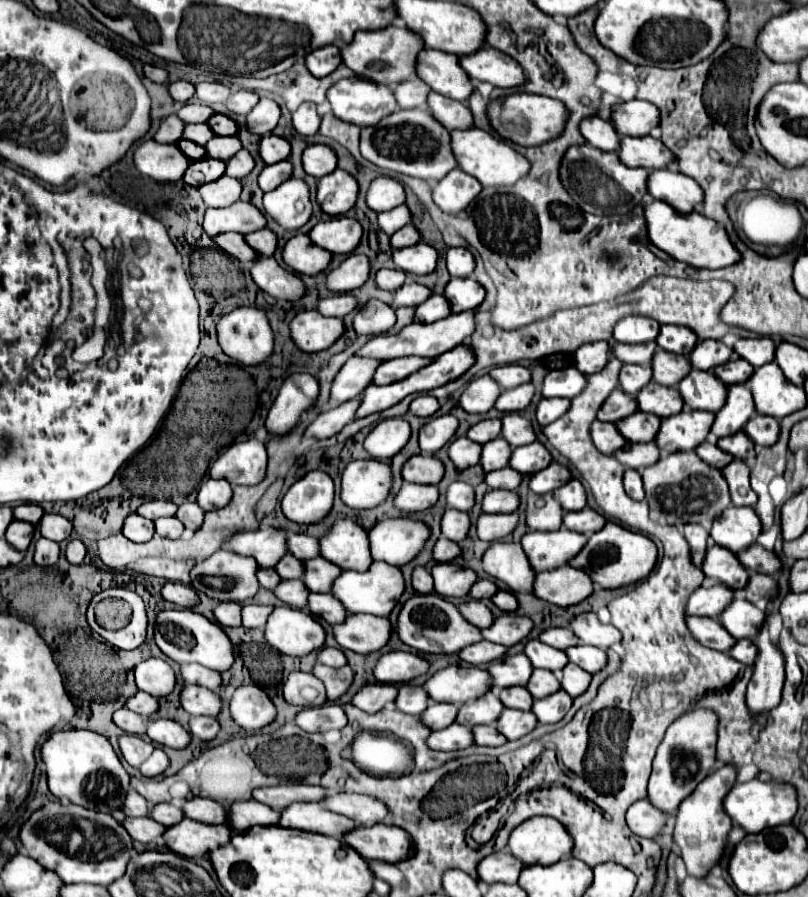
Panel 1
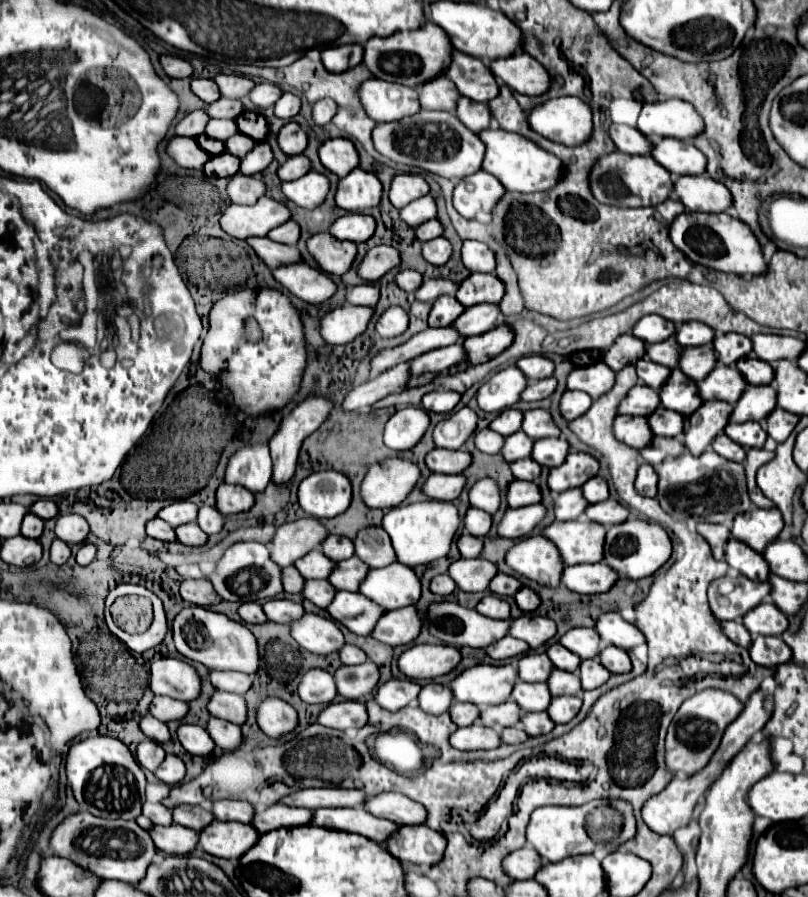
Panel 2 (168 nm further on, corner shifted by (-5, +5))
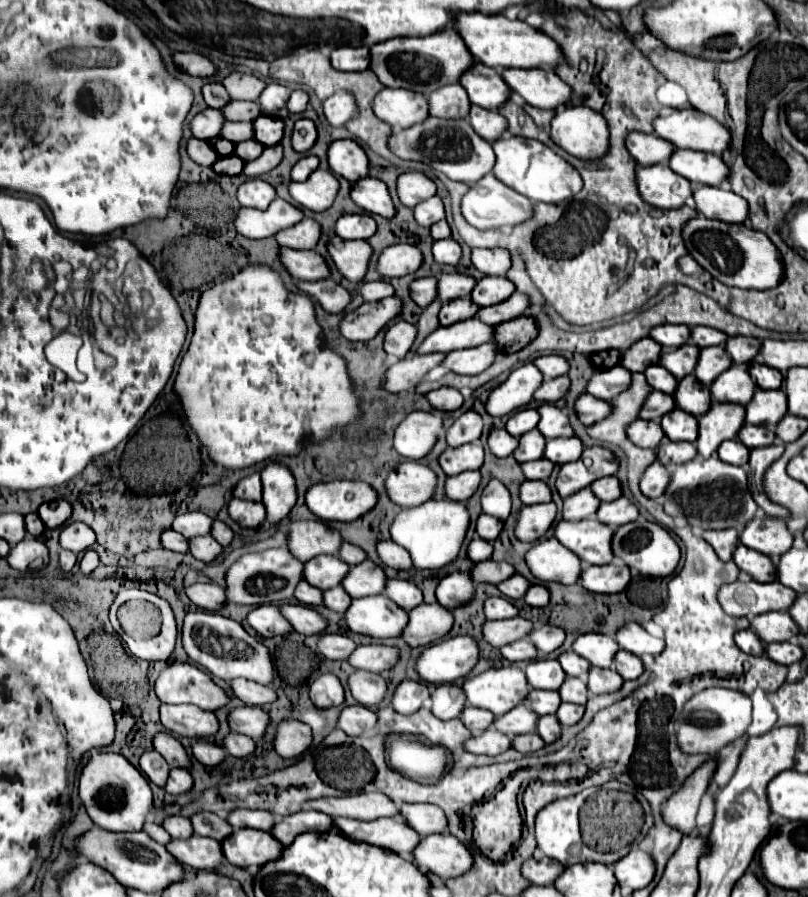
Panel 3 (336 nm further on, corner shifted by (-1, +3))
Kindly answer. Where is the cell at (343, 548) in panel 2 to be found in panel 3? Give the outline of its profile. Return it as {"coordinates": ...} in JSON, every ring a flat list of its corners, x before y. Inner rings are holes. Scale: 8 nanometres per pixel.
{"coordinates":[[343,542,341,548,339,548,339,558,345,560,349,566,353,566,353,564,363,562,367,556,365,556,365,552,359,546,353,546,349,542]]}

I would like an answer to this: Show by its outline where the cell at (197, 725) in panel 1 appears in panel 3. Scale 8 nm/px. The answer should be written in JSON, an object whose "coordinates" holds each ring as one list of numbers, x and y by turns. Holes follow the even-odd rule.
{"coordinates":[[229,732,223,738,223,748,227,750,227,754,231,754,235,758,245,758,255,750,255,740,249,736,243,736,239,732]]}

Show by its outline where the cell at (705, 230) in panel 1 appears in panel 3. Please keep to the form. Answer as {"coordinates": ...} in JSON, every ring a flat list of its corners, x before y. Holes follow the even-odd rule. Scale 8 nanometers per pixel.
{"coordinates":[[697,216,683,226,681,236,687,252,695,258,695,262,727,286,767,290,777,286,783,276,779,250,763,232,747,228,745,224,727,224,719,220,709,220,705,216]]}

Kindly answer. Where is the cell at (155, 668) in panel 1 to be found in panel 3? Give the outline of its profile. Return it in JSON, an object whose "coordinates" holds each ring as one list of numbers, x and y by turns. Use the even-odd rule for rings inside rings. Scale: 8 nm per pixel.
{"coordinates":[[171,662,155,680,155,694,165,704,195,704,201,710,217,710,227,704,225,692,213,684,205,670,193,664]]}

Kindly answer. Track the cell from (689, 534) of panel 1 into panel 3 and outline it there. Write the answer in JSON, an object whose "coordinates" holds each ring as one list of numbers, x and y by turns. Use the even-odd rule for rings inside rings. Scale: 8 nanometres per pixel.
{"coordinates":[[727,528,727,530,705,530,701,534,701,538,705,538,713,550,717,552,717,556,727,562,731,560,731,554,735,550,735,546,739,544,739,532,733,530,733,528]]}

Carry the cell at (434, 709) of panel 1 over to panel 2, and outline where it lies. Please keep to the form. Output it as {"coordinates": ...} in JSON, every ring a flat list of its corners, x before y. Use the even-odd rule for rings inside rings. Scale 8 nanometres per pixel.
{"coordinates":[[453,702,451,710,449,710,453,722,457,726,471,726,477,718,479,718,479,708,473,704,461,704,461,702]]}

